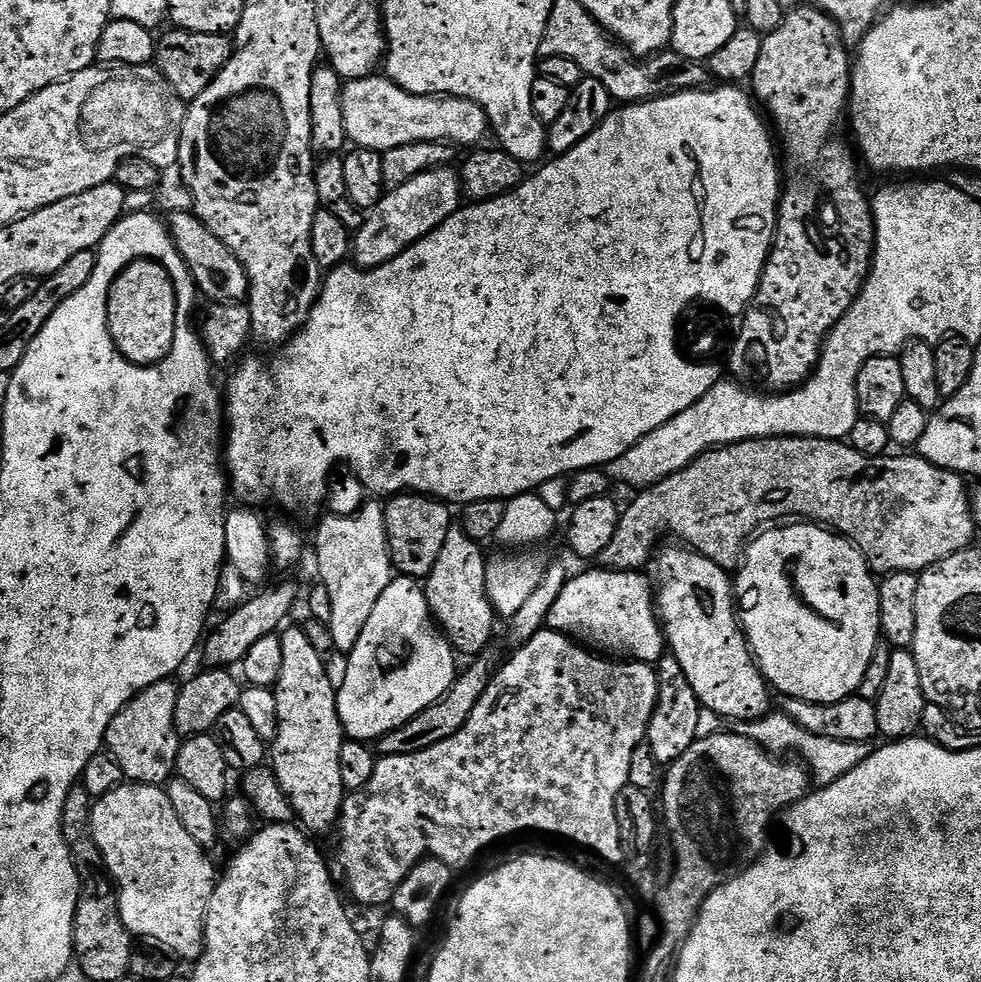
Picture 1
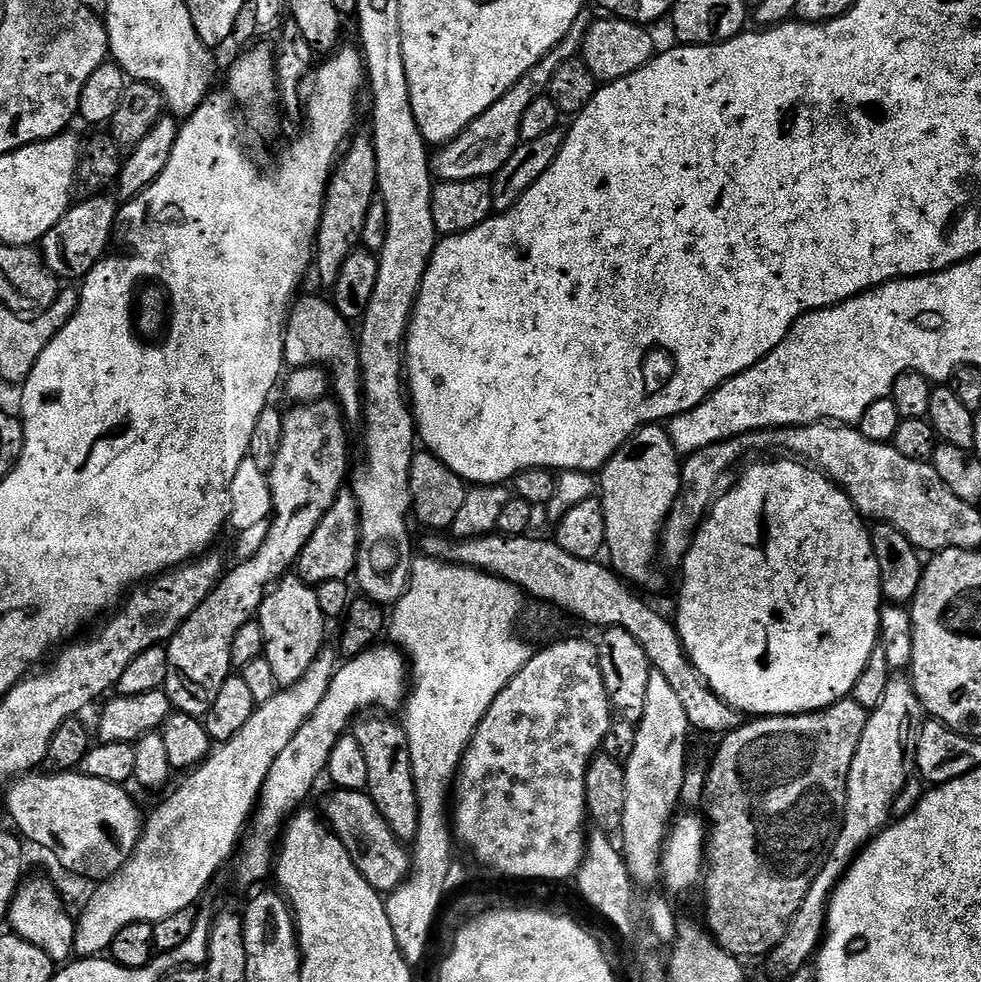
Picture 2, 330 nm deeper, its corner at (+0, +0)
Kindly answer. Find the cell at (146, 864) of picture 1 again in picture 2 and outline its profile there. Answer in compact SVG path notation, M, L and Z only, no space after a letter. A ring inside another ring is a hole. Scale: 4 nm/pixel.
M79 770L71 772L58 772L55 774L25 774L12 781L6 789L8 795L8 816L16 823L15 831L19 833L25 841L33 840L36 844L41 844L48 852L56 855L56 860L68 872L73 872L76 876L89 876L92 882L100 882L105 878L110 878L115 872L122 867L132 856L132 851L136 849L136 844L140 840L142 831L142 812L140 816L140 808L132 801L132 796L128 793L127 787L111 784L110 782L102 782L102 778L90 778L83 776Z

